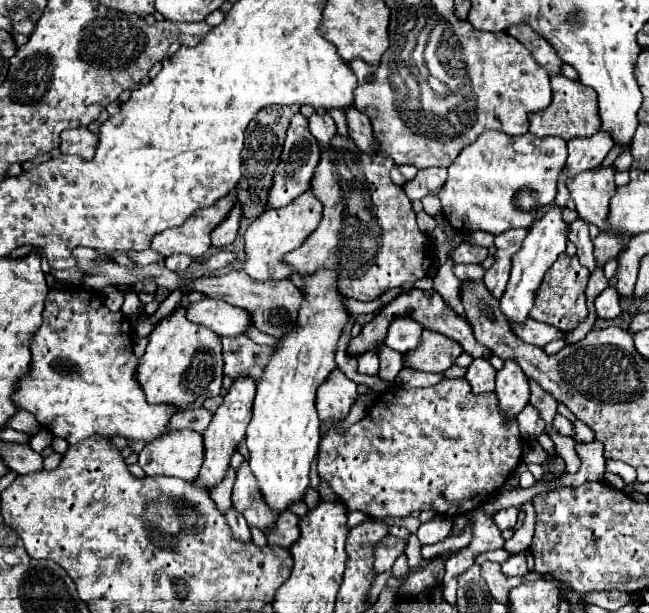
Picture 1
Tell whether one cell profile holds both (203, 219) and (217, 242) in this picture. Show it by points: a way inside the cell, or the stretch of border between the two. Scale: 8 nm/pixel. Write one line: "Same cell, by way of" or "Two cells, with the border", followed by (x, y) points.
Two cells, with the border (211, 246), (211, 233), (228, 217), (228, 214), (230, 214), (230, 212), (235, 208), (236, 202)

